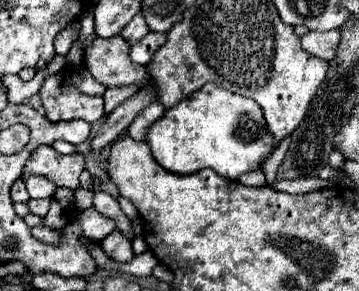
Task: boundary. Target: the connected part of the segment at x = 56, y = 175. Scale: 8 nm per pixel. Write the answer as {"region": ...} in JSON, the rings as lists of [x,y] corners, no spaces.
{"region":[[[42,145],[40,149],[32,151],[32,157],[24,163],[22,175],[42,175],[50,179],[58,187],[78,189],[78,177],[84,169],[84,157],[78,153],[62,155],[54,151],[48,145]]]}

